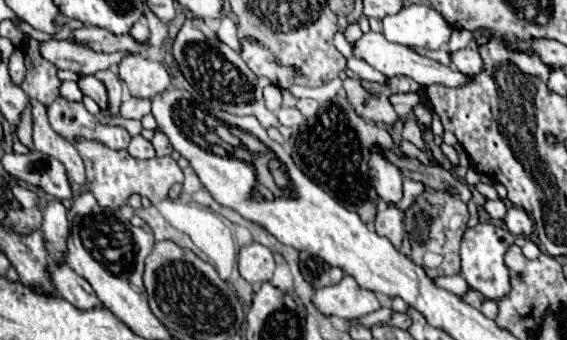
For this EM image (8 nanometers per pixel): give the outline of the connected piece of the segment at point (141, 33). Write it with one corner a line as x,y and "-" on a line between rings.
145,20
135,22
135,24
133,24
133,30
131,30
129,34
131,34
135,40
139,40
139,42
147,42
147,38
149,38
149,28
147,28

